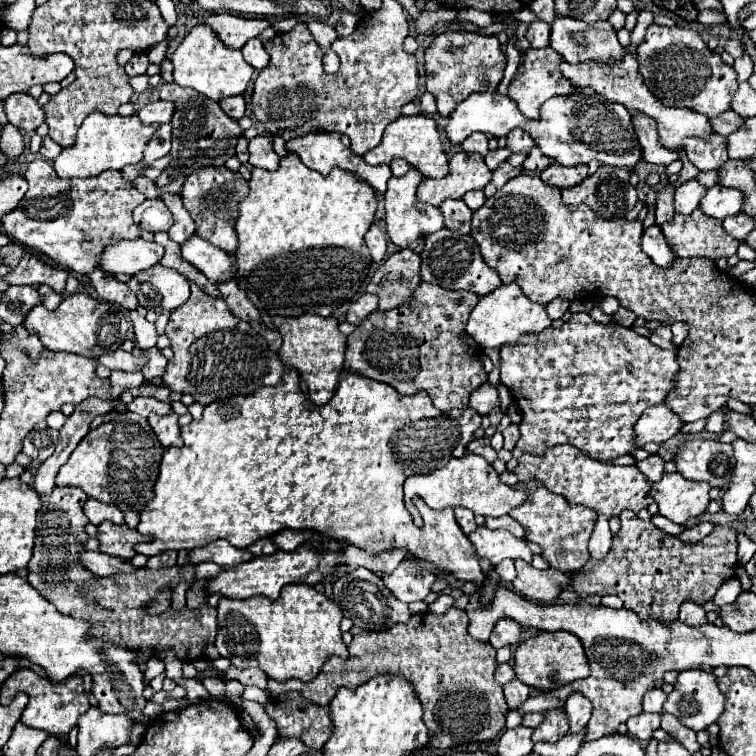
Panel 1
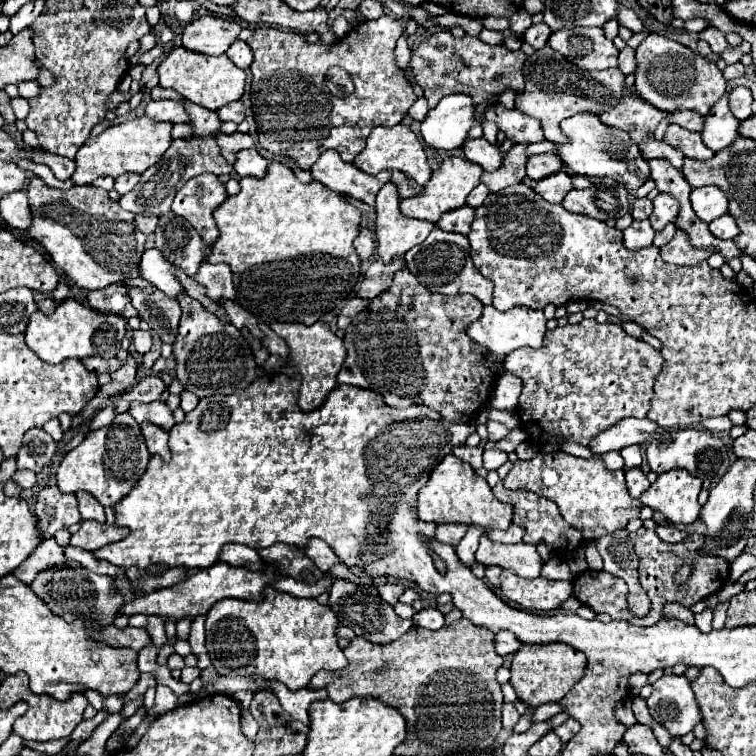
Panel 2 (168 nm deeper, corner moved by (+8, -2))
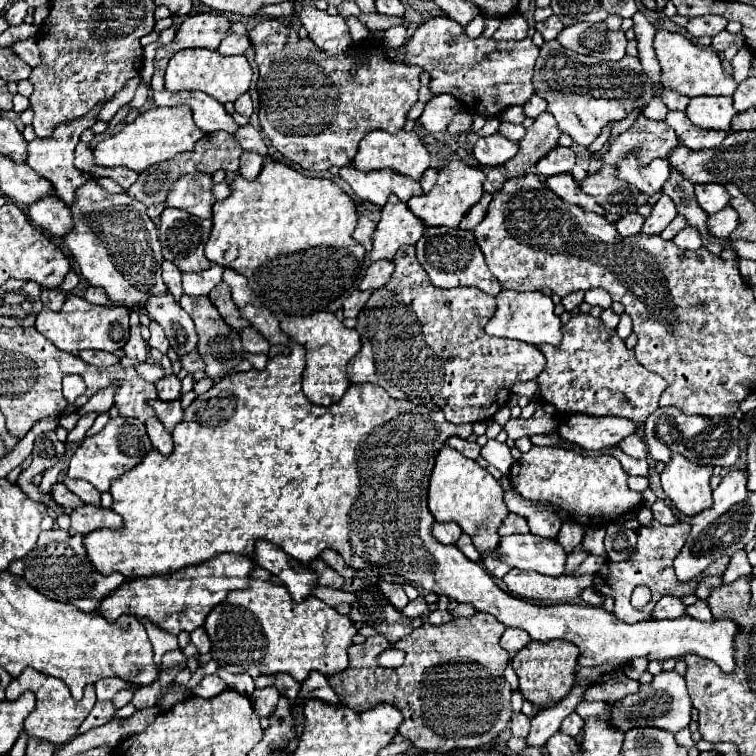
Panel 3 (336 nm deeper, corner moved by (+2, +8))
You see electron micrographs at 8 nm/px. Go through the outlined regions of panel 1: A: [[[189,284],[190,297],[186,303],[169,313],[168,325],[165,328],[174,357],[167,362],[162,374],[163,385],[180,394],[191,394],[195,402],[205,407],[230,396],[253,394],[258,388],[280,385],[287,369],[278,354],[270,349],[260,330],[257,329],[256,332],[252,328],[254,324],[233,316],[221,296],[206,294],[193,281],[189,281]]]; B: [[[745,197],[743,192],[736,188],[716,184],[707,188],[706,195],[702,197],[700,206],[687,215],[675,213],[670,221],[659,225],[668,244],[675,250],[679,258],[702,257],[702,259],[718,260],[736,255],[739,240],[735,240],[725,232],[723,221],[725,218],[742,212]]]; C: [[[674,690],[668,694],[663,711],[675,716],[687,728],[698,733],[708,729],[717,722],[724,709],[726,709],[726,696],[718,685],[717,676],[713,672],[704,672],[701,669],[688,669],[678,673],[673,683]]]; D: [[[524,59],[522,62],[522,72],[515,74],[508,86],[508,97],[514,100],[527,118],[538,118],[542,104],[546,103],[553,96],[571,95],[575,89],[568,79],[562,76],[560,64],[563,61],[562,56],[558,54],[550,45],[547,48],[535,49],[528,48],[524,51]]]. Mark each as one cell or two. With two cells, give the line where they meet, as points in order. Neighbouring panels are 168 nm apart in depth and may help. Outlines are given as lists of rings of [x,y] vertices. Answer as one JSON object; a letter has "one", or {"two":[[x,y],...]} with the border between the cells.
{"A":"one","B":{"two":[[698,207],[707,215],[723,220]]},"C":"one","D":"one"}

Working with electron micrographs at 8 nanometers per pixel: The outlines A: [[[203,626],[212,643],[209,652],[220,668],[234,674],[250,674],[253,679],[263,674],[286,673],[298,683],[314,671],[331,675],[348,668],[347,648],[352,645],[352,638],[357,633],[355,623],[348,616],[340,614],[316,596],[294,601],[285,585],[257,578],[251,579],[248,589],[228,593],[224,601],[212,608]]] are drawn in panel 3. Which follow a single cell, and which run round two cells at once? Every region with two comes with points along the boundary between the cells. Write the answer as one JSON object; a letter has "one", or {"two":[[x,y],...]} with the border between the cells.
{"A":"one"}

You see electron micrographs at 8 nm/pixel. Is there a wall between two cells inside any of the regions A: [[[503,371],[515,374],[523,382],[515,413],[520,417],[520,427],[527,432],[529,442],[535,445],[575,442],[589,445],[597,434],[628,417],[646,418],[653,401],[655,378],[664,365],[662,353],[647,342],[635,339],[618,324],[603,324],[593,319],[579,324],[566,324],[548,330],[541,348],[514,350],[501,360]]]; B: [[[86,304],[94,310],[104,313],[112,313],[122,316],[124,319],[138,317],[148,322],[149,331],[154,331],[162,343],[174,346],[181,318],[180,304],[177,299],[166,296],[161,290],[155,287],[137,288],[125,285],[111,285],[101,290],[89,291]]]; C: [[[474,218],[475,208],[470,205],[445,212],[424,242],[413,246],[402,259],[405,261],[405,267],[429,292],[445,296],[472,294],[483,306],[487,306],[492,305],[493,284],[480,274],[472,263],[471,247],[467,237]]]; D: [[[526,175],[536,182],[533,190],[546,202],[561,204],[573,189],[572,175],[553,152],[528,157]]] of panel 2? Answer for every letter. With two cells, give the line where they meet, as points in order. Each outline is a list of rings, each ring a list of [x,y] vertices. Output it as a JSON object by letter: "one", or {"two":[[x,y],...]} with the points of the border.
{"A":"one","B":{"two":[[129,287],[129,300],[138,315]]},"C":{"two":[[436,227],[451,231],[466,236]]},"D":{"two":[[565,169],[560,169],[555,173],[542,177],[536,182]]}}

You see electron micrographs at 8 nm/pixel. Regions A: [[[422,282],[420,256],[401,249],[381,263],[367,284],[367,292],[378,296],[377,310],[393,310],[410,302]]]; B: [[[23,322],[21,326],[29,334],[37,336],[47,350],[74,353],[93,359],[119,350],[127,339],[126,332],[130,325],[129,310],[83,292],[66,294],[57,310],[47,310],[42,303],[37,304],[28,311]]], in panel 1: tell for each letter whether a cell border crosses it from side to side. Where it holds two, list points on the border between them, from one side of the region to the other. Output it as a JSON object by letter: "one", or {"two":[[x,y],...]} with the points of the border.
{"A":"one","B":"one"}

